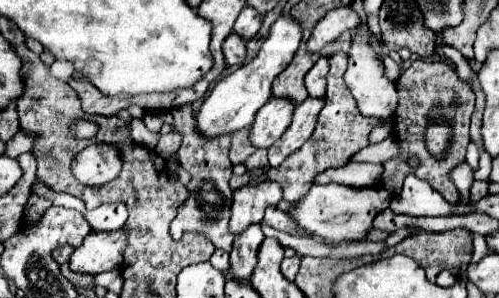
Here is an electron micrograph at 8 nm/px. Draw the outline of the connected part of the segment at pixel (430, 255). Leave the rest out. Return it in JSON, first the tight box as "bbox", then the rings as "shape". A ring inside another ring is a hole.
{"bbox":[382,228,472,282],"shape":[[[456,228],[456,230],[440,232],[440,234],[416,230],[414,236],[402,240],[396,248],[388,250],[388,252],[382,254],[382,256],[392,256],[394,252],[400,252],[400,254],[416,260],[416,262],[426,270],[428,280],[430,280],[430,282],[436,282],[436,276],[438,276],[440,270],[444,270],[444,268],[448,268],[454,276],[460,276],[460,274],[466,272],[466,268],[468,268],[468,264],[470,264],[470,258],[472,258],[470,246],[472,246],[472,232],[466,230],[466,228]]]}

